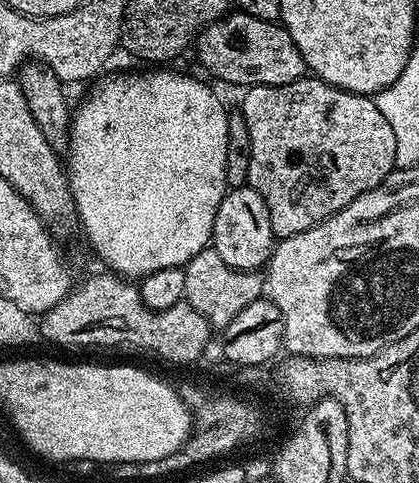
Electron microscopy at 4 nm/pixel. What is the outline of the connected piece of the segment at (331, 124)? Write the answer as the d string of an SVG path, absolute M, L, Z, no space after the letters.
M304 75L301 79L284 85L252 85L244 93L247 94L243 97L241 112L249 127L249 144L253 146L253 155L249 155L247 185L253 191L257 191L261 199L265 199L265 207L269 207L269 223L273 223L276 238L292 237L301 231L309 231L309 227L317 223L328 221L337 211L341 211L346 205L356 201L362 193L375 189L382 181L386 181L387 176L396 168L397 139L393 139L393 127L389 127L385 115L377 111L375 102L370 96L338 89L320 81L314 75Z

